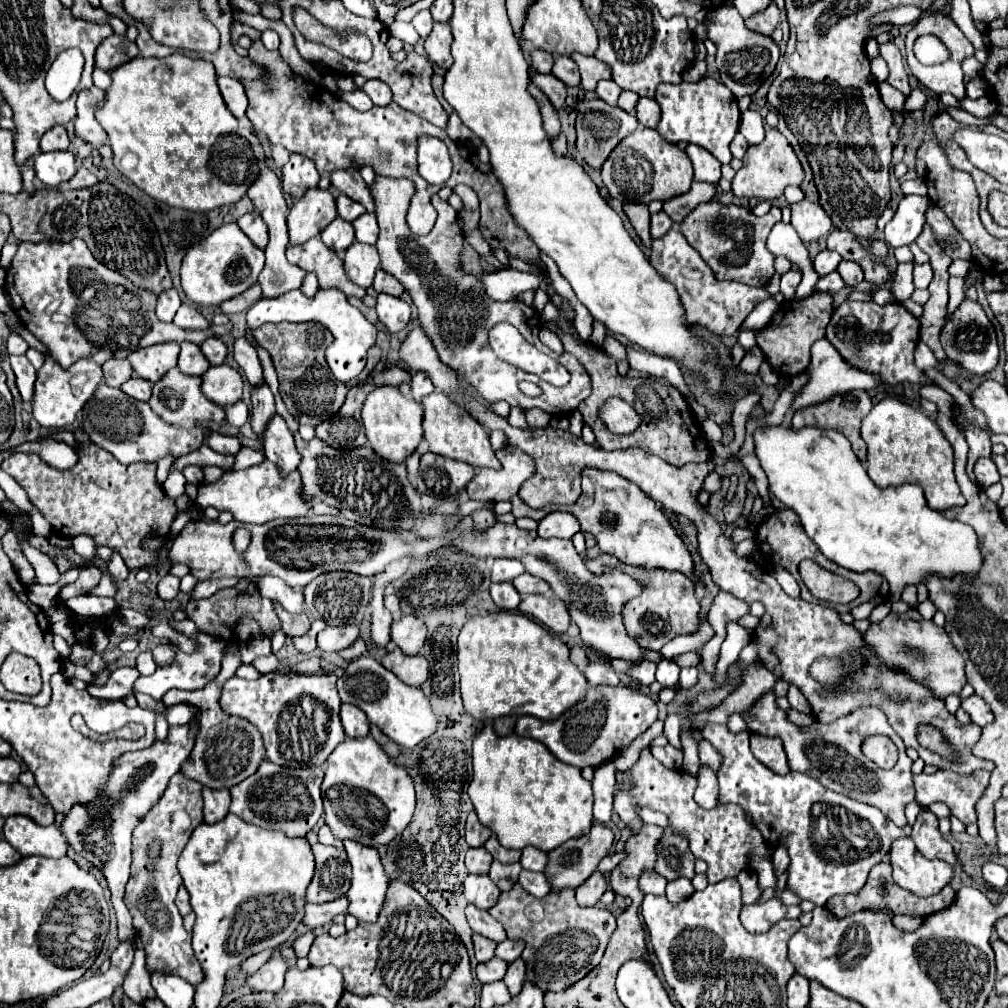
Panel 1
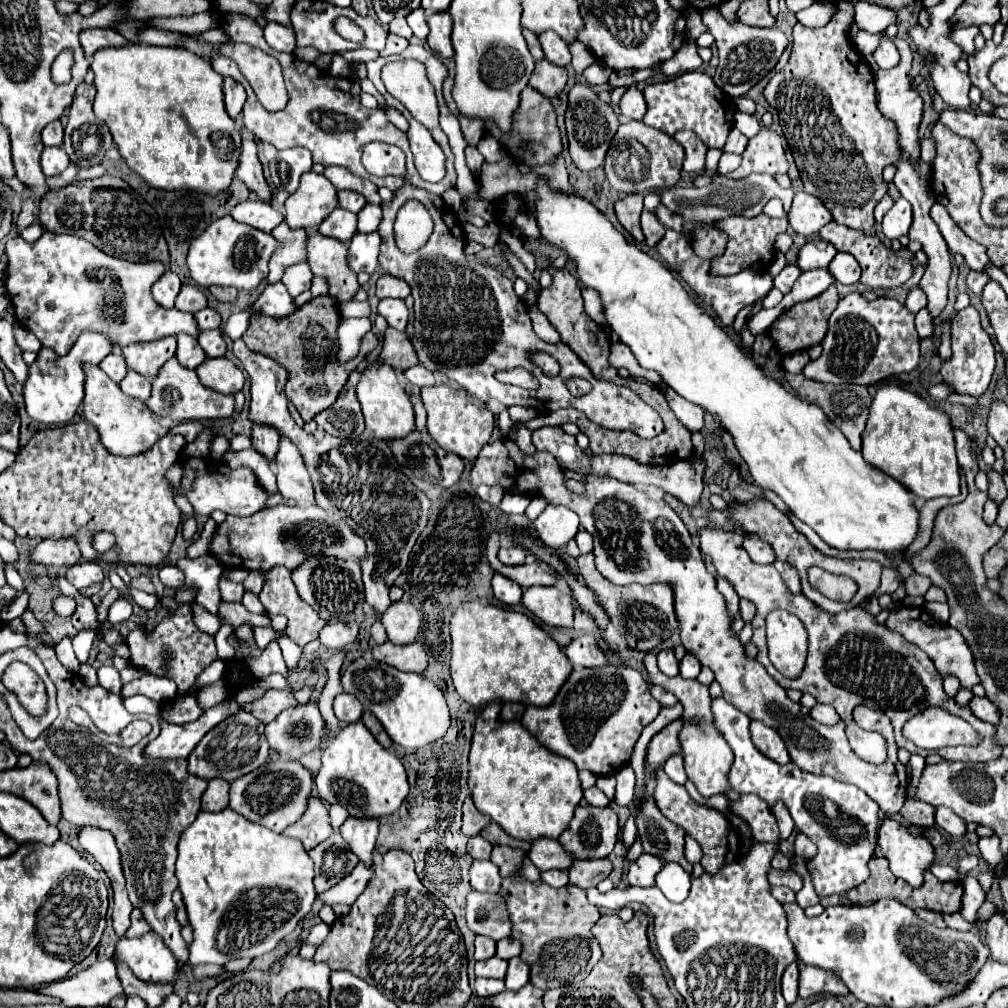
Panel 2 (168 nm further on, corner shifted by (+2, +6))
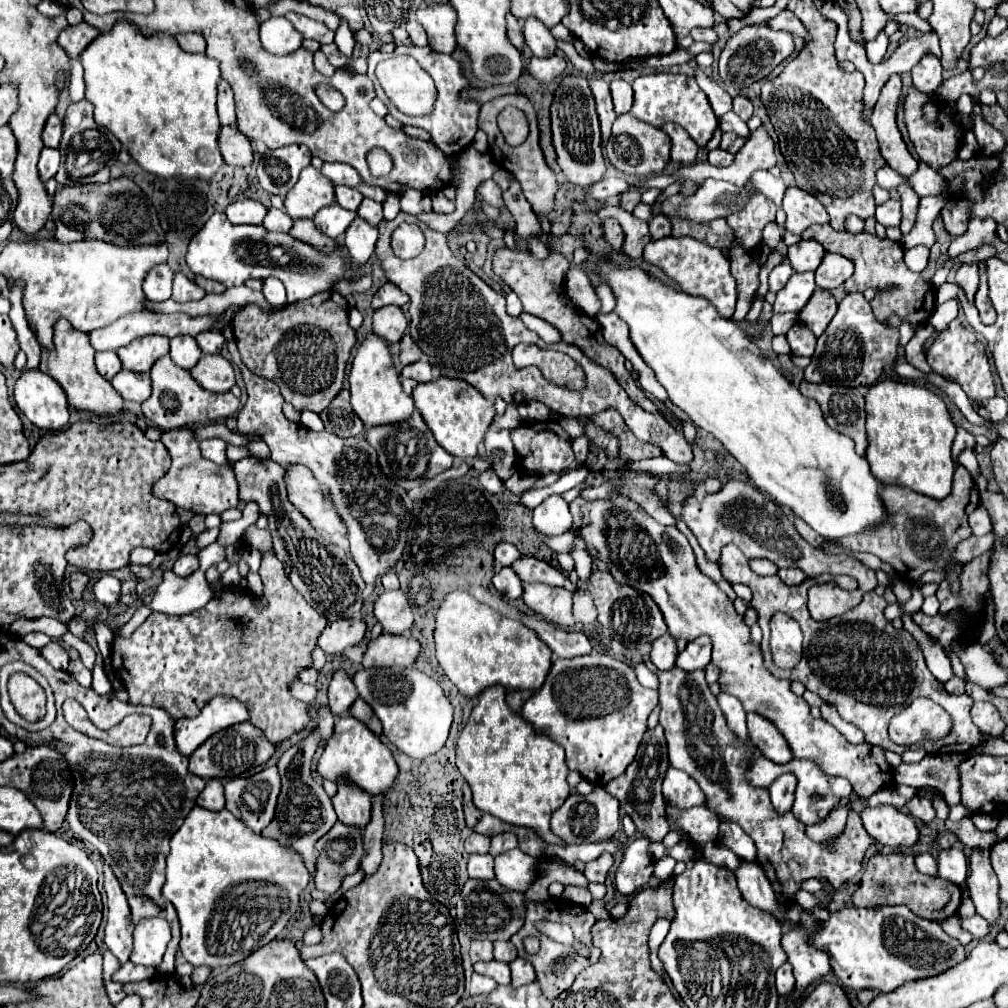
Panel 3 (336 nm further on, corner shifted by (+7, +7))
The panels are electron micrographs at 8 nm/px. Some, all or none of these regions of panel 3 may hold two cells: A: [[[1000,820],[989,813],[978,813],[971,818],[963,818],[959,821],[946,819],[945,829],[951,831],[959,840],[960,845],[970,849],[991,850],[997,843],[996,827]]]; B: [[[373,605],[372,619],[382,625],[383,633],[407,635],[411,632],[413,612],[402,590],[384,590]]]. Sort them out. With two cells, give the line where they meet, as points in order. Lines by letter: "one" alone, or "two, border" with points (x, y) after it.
A: two, border (970, 818), (971, 822), (978, 829), (994, 831)
B: one

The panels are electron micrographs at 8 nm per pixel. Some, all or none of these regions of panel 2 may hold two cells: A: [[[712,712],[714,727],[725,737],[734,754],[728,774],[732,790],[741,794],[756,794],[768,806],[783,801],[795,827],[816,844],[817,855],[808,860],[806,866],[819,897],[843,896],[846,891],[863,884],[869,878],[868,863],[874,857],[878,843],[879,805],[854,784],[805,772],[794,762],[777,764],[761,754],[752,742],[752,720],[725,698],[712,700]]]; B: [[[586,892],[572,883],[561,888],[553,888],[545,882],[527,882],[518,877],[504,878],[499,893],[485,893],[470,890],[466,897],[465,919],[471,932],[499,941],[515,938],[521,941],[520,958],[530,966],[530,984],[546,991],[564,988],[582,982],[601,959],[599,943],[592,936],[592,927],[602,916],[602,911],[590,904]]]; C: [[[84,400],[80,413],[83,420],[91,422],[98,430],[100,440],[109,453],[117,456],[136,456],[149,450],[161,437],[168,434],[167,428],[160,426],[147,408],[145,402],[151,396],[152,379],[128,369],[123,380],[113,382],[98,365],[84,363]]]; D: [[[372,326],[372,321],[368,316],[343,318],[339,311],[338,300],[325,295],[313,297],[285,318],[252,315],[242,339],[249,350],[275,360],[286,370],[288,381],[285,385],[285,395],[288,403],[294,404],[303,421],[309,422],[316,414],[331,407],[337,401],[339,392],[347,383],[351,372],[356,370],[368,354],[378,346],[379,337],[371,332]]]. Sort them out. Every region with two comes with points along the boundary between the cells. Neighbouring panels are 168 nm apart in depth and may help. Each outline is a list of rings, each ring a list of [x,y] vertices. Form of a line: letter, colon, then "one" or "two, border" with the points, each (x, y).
A: one
B: two, border (497, 893), (504, 898), (511, 923), (512, 936)
C: two, border (118, 382), (120, 388), (127, 395), (136, 397), (144, 403)
D: two, border (342, 317), (336, 329), (335, 356), (340, 361), (354, 357), (361, 339), (370, 331)

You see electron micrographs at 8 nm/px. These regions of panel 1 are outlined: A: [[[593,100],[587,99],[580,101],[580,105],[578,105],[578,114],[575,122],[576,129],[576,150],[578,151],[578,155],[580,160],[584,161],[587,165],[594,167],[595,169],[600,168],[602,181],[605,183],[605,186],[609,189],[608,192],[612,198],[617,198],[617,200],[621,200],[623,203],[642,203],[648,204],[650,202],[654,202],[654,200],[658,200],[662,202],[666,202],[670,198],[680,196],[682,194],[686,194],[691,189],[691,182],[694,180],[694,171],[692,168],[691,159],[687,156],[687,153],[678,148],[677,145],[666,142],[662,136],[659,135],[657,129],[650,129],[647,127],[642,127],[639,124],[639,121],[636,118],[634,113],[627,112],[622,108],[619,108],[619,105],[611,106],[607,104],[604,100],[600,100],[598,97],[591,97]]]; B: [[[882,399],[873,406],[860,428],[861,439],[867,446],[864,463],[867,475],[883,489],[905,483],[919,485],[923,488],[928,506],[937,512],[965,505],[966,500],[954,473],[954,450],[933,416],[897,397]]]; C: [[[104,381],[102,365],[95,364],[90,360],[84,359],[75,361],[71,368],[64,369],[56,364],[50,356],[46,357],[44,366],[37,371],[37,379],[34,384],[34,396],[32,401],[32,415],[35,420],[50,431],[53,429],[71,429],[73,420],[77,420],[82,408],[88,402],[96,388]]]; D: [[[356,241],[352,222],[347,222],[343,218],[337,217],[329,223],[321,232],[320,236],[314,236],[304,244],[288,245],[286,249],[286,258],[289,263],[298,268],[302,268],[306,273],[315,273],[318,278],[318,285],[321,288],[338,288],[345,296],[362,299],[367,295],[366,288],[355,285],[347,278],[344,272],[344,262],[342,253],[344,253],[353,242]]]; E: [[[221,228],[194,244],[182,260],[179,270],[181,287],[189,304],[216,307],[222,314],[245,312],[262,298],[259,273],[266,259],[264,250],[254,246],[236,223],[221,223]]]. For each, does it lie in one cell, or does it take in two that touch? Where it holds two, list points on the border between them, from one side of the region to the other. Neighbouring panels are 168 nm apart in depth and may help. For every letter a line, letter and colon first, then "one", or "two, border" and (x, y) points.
A: two, border (641, 126), (627, 135), (610, 152), (600, 165), (600, 169)
B: one
C: one
D: two, border (319, 236), (328, 247), (340, 256)
E: two, border (257, 283), (226, 299), (217, 308)

